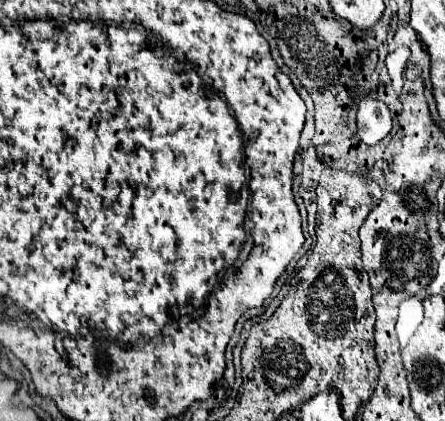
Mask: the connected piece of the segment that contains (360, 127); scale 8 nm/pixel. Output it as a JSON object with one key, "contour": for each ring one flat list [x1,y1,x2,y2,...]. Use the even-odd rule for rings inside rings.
{"contour":[[365,95,359,99,357,111,357,135,365,145,377,145,391,131,391,111,385,103]]}

